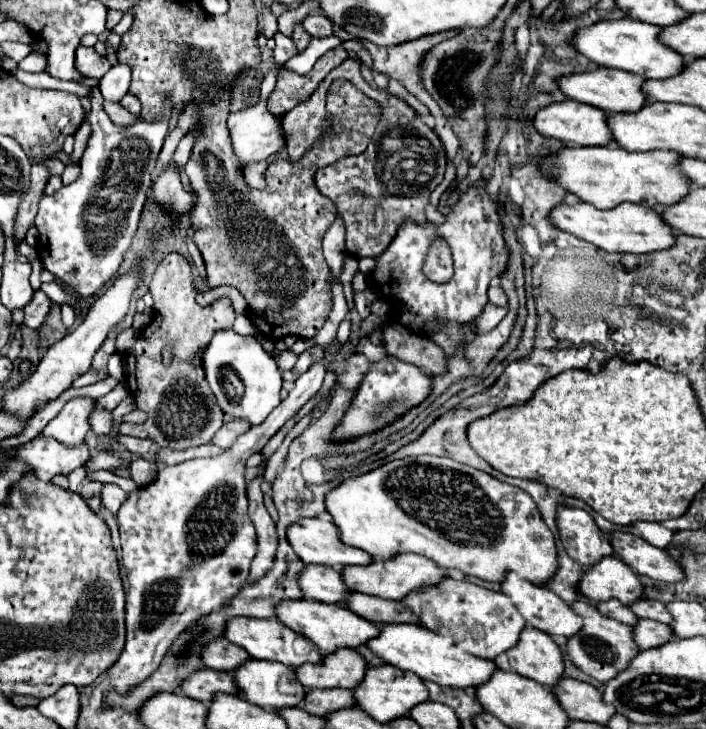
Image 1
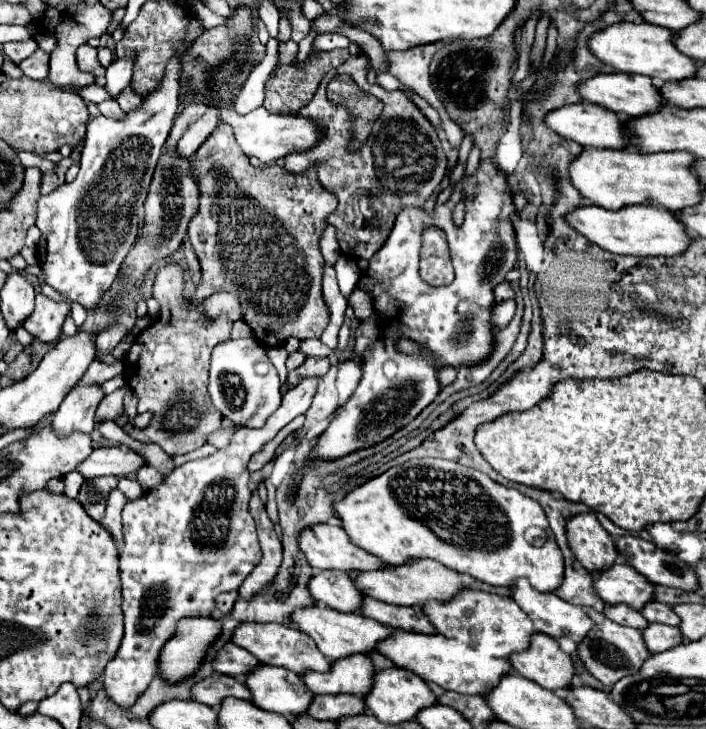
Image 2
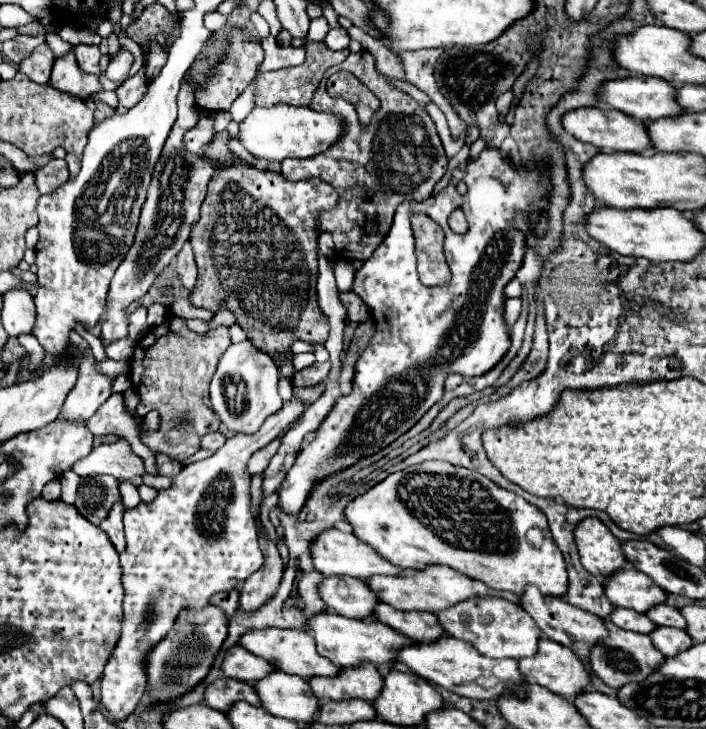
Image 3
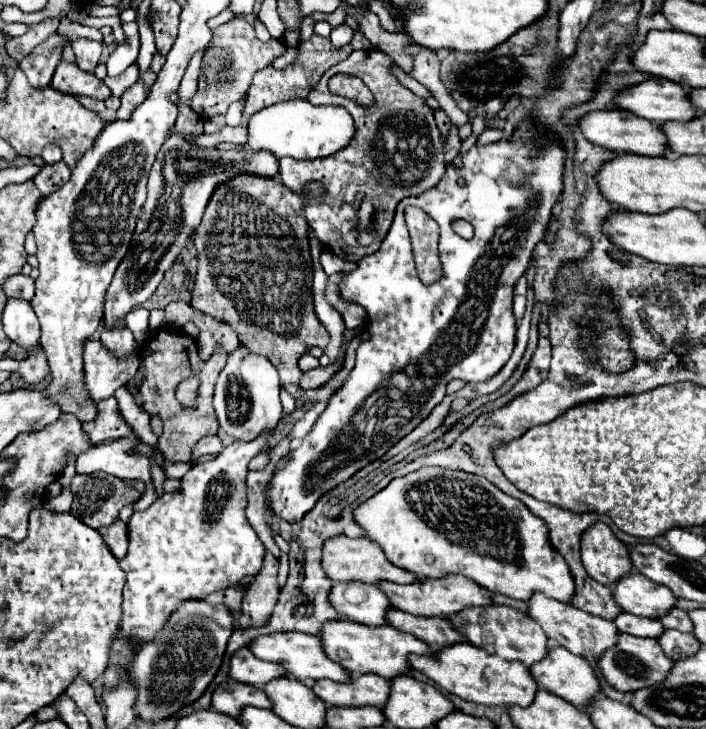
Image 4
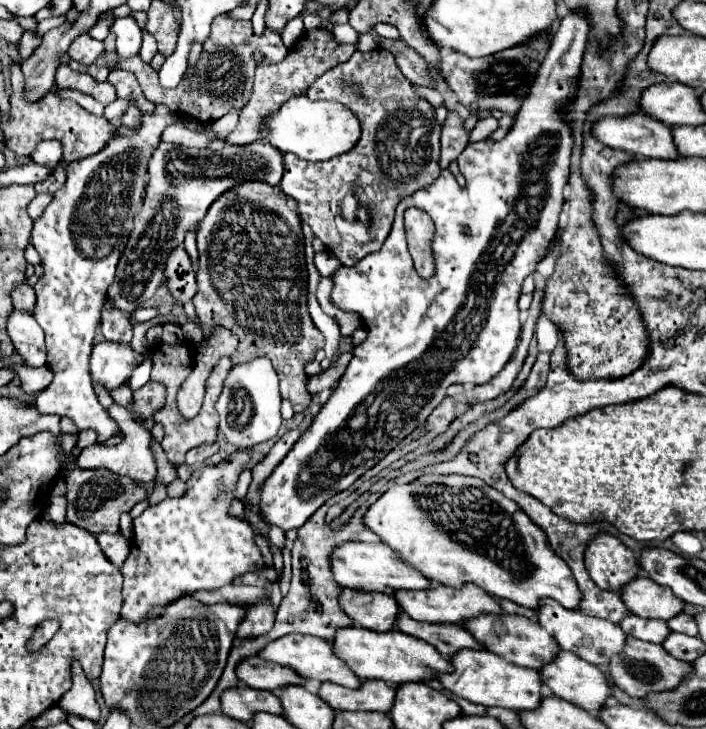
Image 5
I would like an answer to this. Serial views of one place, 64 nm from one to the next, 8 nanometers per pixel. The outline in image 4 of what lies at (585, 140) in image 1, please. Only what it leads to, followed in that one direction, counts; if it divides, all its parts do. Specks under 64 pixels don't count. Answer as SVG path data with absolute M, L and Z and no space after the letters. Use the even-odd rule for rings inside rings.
M624 110L588 112L578 120L578 128L586 140L590 140L596 146L604 146L606 150L612 150L612 152L620 152L620 154L628 152L628 154L642 154L642 156L666 154L664 136L660 136L660 128L654 126L652 122L638 118L638 116L632 116L630 112L624 112Z

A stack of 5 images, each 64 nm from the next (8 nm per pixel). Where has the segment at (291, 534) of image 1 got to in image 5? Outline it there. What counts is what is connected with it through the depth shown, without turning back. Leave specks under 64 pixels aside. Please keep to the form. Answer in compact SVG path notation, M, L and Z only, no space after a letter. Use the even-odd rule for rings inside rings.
M342 542L332 550L330 556L330 570L334 580L340 586L368 590L368 592L392 592L392 590L420 590L430 588L432 582L424 578L414 568L408 568L388 546L384 544L368 544L368 542Z

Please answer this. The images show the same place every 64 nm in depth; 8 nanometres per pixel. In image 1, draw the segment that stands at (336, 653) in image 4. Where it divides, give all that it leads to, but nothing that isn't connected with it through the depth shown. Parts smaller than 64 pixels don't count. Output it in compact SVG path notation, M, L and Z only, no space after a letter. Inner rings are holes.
M280 600L276 604L276 618L278 622L282 622L284 626L288 626L290 630L310 638L314 642L314 646L322 652L334 652L336 648L356 648L360 644L364 644L366 640L378 636L378 626L364 620L362 616L356 616L354 612L350 612L348 608L340 606L340 604L320 604L316 600Z

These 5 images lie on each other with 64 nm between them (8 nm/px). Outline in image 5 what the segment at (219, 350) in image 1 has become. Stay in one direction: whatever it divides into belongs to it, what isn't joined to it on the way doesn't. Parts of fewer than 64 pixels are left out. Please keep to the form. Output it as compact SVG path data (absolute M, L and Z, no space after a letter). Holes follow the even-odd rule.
M254 358L250 362L234 364L224 380L222 394L216 400L216 410L220 416L220 430L228 442L236 448L256 446L264 440L276 436L282 416L280 416L280 392L278 374L268 358Z

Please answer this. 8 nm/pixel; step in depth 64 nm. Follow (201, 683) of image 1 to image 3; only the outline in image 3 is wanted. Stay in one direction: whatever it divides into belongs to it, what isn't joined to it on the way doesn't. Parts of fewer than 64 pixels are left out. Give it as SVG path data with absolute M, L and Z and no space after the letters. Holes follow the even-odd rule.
M220 678L220 680L216 680L216 682L206 686L204 704L214 708L214 710L226 712L228 704L234 704L236 700L244 700L248 704L260 706L256 690L248 682L232 680L232 678Z

